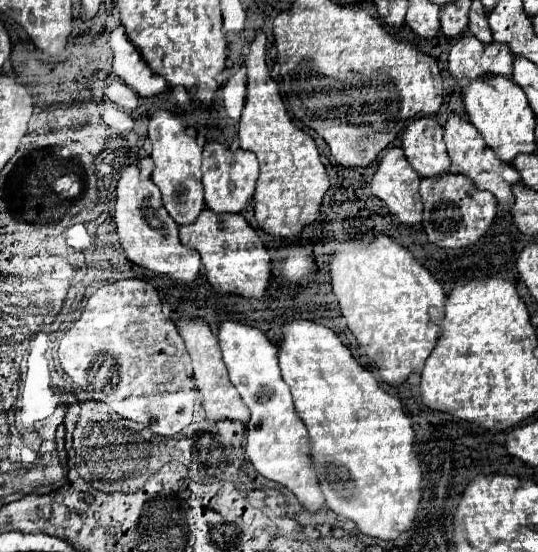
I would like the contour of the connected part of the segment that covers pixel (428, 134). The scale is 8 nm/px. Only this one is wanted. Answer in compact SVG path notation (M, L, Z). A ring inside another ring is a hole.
M415 119L403 133L403 151L421 177L451 173L451 159L443 141L443 127L431 119Z

